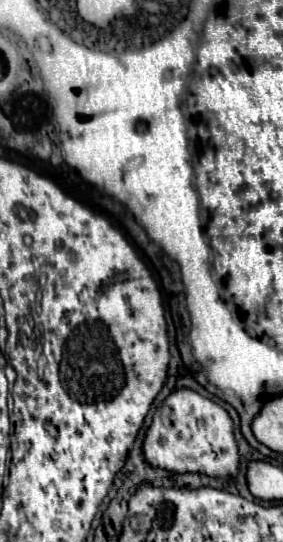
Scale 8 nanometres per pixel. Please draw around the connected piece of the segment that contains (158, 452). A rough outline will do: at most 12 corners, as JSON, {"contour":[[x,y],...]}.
{"contour":[[190,388],[156,408],[146,464],[216,478],[240,468],[234,422]]}

